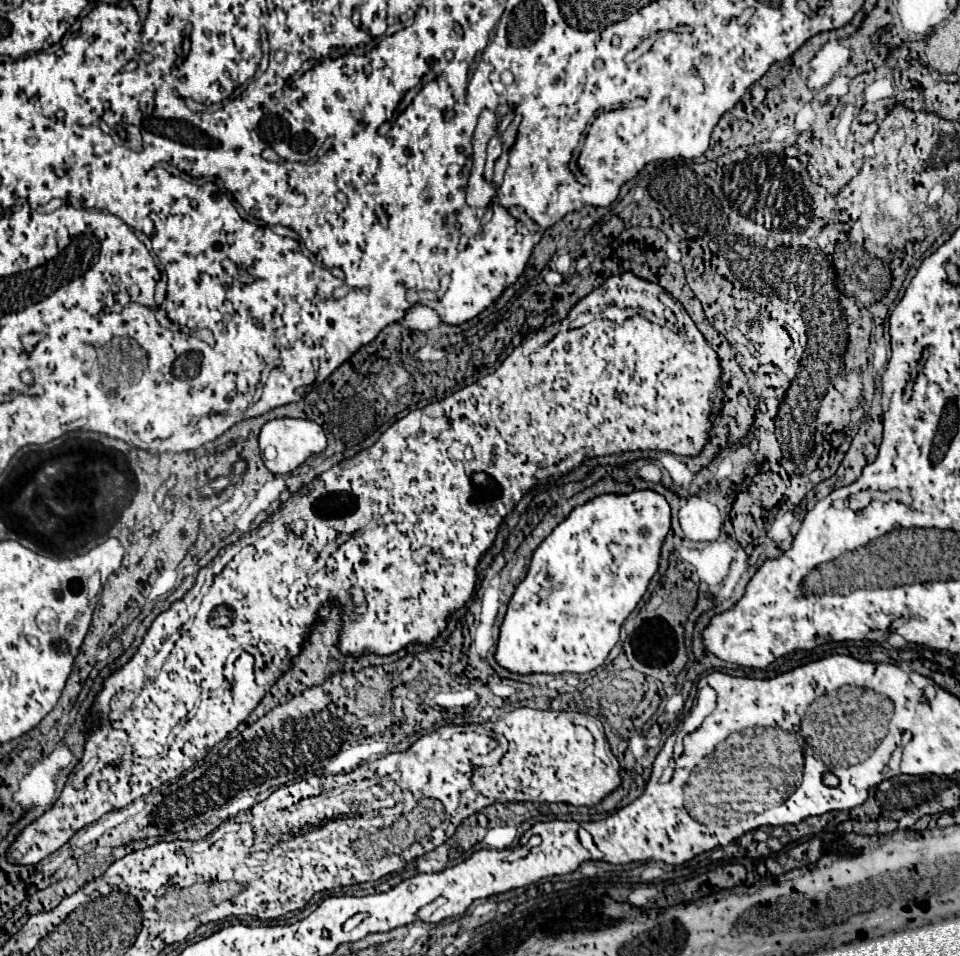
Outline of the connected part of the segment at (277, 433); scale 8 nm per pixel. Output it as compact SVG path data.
M279 418L271 420L261 428L259 434L259 448L265 466L275 472L275 474L289 474L293 472L299 464L303 464L309 456L321 454L327 446L327 438L323 428L311 420L297 420L297 418Z

